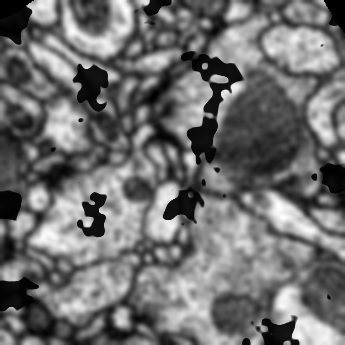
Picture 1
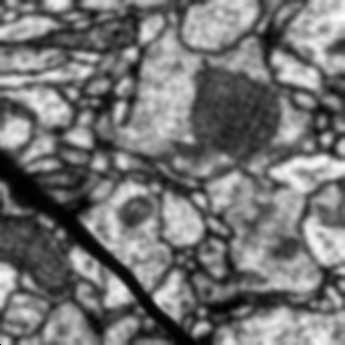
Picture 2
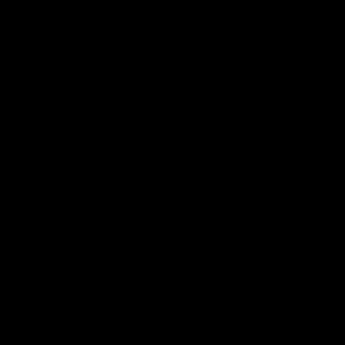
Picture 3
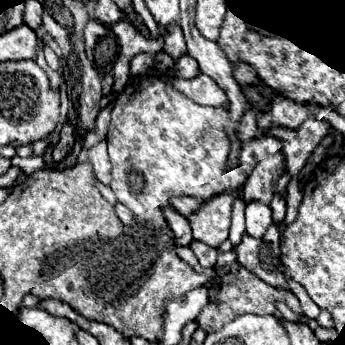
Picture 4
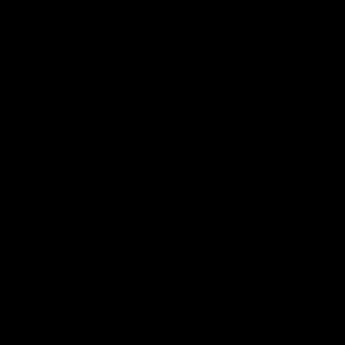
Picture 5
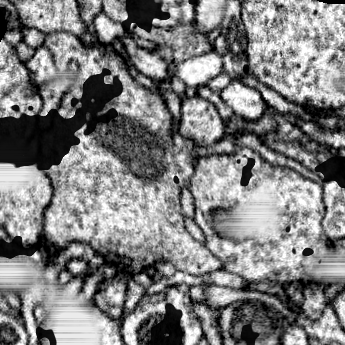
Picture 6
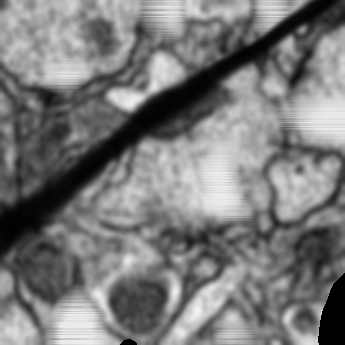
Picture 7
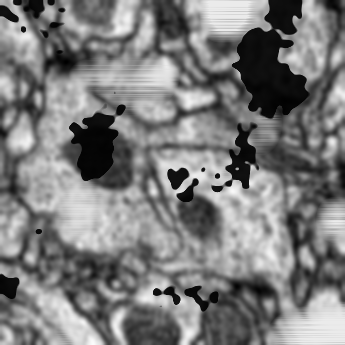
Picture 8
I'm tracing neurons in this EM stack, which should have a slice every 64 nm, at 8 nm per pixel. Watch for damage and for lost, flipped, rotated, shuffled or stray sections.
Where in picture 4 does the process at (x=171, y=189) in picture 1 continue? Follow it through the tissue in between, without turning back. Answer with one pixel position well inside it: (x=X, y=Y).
(x=210, y=224)

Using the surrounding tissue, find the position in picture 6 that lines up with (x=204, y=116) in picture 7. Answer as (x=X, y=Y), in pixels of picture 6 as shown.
(x=114, y=152)

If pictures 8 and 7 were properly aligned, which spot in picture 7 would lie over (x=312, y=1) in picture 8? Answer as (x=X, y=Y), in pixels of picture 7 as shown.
(x=14, y=4)

